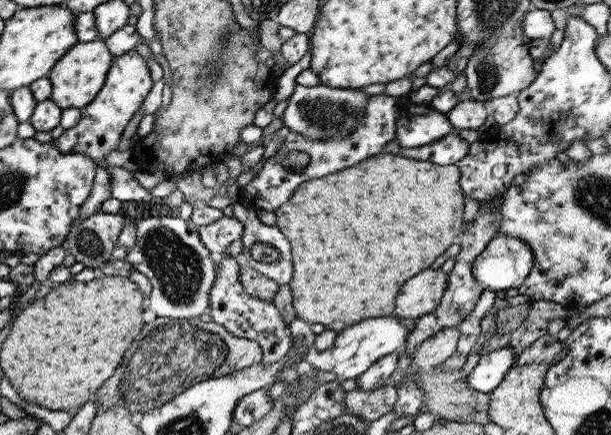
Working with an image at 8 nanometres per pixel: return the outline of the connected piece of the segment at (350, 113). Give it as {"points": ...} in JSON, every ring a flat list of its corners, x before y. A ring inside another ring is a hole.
{"points":[[323,83,317,86,297,84,283,112,283,124,291,131,313,140,331,139,349,134,356,129,358,122,365,116,368,97,369,95,362,89,331,88]]}

